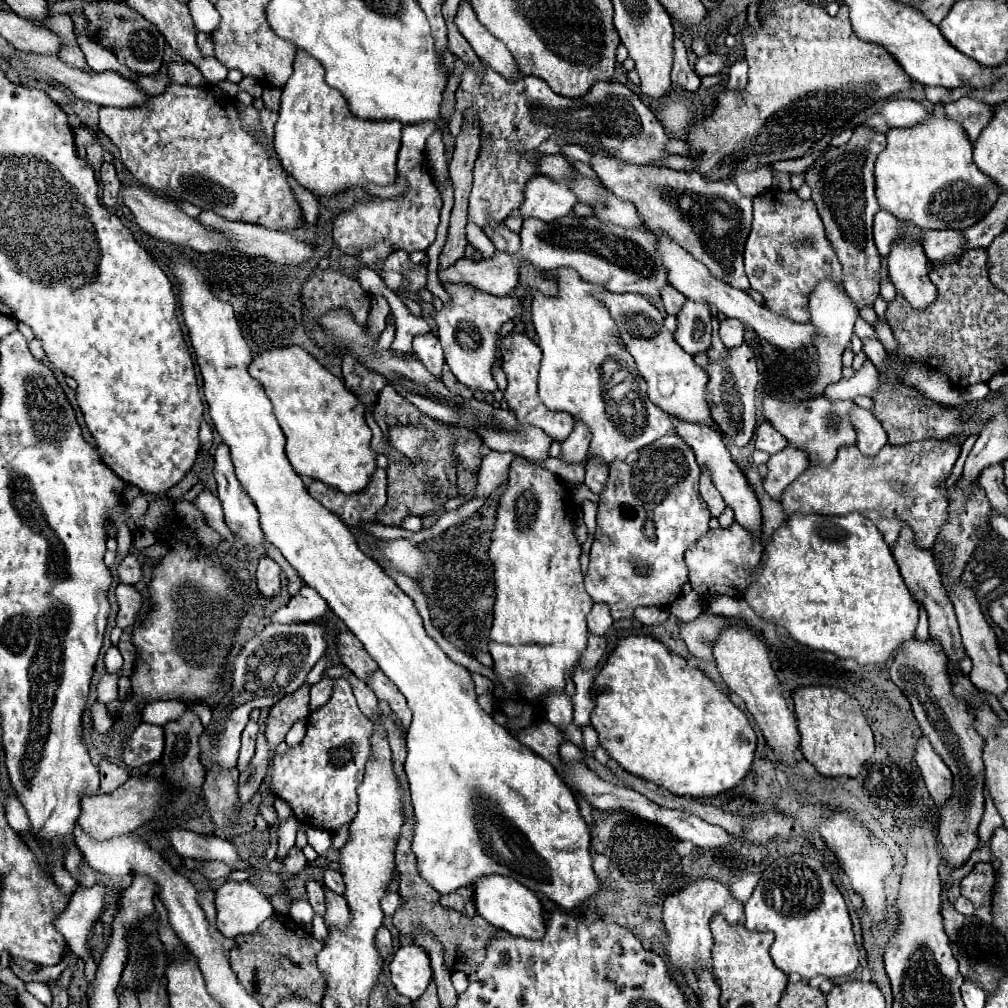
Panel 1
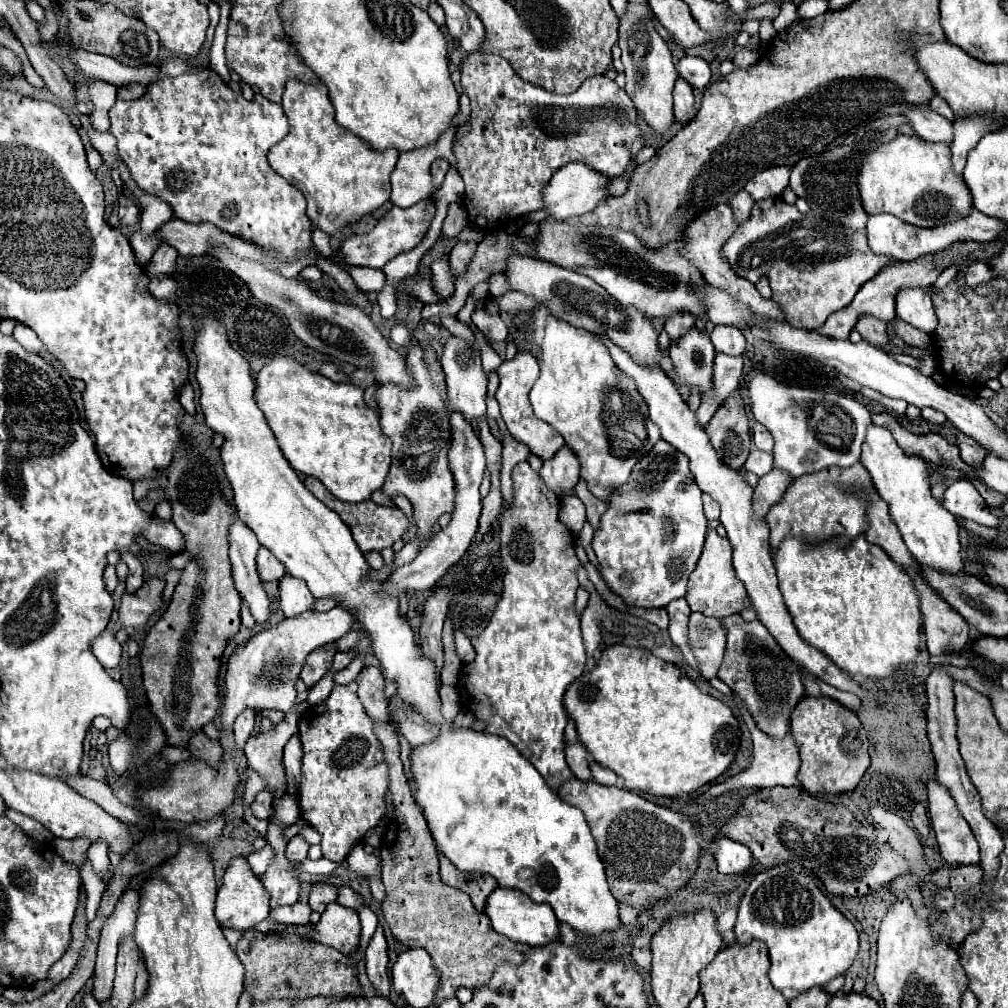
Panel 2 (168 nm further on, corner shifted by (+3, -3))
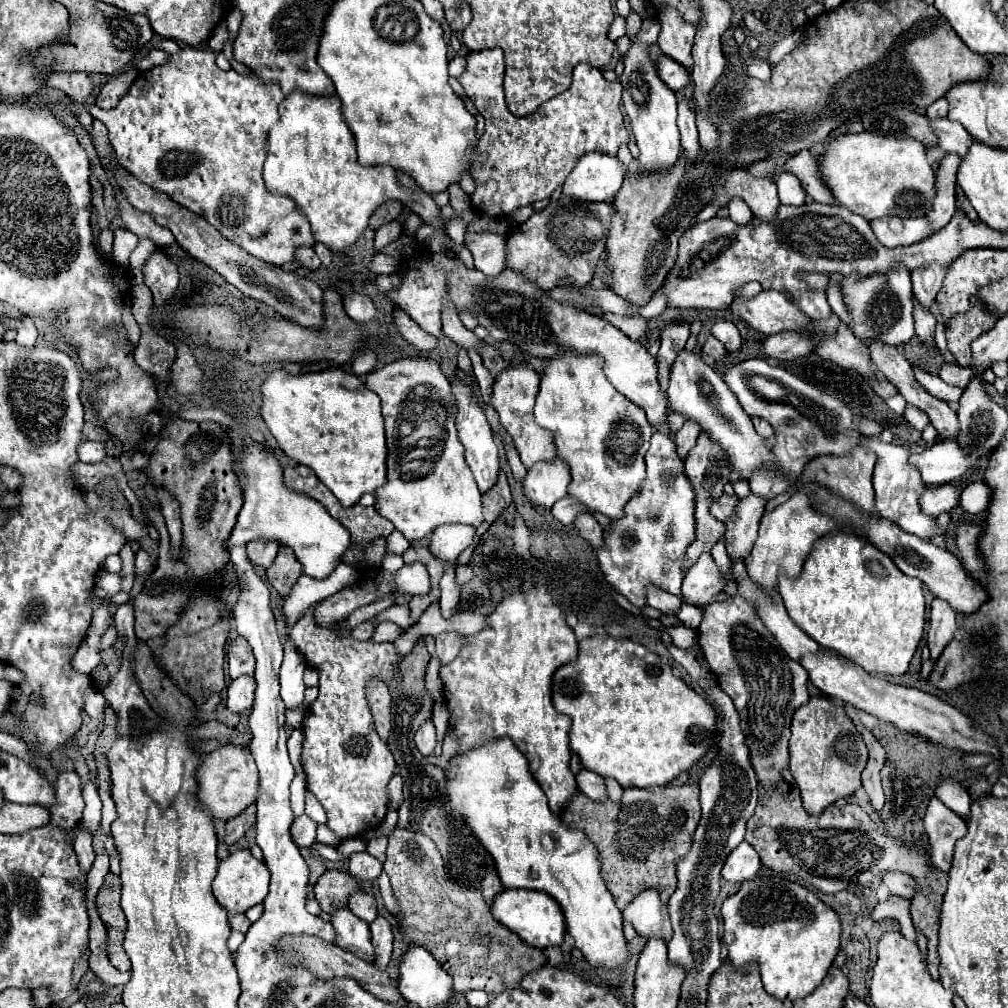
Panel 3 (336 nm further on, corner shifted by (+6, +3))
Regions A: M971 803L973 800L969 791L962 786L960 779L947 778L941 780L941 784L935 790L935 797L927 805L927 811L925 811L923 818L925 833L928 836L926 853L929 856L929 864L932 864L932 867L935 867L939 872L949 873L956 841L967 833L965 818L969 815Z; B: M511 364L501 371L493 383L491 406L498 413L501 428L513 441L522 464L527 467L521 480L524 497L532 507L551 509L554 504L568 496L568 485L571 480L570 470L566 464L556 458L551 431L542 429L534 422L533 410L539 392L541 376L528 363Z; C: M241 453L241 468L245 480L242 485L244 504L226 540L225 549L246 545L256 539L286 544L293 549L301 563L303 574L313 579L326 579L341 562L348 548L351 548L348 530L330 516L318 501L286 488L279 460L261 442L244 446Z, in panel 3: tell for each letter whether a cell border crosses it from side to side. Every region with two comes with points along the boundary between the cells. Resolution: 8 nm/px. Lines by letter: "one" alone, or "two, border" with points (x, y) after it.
A: two, border (934, 797), (941, 799), (964, 818)
B: two, border (557, 458), (550, 462), (540, 460), (527, 469)
C: one

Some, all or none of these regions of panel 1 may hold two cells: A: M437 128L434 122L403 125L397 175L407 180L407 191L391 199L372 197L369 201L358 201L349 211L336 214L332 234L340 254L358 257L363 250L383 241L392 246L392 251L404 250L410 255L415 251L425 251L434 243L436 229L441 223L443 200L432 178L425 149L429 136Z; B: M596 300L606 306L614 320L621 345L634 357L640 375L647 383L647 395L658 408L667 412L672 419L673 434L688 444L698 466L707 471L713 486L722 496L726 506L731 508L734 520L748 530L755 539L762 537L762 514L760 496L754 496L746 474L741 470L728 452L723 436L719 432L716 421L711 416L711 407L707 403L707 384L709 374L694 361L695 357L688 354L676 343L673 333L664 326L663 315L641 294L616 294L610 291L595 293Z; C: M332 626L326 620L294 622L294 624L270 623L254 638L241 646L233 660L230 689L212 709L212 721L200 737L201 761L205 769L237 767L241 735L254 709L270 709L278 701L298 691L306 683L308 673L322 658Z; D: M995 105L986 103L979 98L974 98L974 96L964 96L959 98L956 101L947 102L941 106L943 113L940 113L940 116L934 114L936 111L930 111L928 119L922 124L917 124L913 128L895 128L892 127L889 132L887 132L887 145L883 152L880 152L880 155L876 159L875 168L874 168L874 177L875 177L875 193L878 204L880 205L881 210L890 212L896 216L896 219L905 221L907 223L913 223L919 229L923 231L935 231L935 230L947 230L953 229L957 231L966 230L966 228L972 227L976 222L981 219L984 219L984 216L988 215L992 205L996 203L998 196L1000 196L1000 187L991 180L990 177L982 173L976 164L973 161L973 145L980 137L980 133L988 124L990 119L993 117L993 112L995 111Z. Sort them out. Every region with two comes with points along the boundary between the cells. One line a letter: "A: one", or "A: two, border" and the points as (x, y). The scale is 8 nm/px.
A: one
B: two, border (671, 416), (678, 416), (688, 422), (705, 423), (716, 429)
C: one
D: two, border (942, 113), (958, 122), (965, 131), (967, 138), (973, 144)

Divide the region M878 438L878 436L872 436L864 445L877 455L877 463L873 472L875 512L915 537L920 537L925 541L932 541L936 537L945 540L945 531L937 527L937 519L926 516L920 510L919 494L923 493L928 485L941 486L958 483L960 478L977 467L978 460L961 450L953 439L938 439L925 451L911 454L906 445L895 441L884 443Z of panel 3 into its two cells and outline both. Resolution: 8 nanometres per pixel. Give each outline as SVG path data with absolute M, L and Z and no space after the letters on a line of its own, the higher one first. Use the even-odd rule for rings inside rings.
M872 436L864 445L877 455L877 463L873 472L875 512L883 519L892 521L898 525L898 528L915 537L920 537L925 541L932 541L936 537L945 540L945 531L937 527L937 519L926 516L919 508L919 494L923 493L926 486L920 480L919 472L907 464L911 452L908 451L906 445L901 445L895 441L884 443L878 438L878 436Z
M938 439L921 453L907 459L917 472L924 486L941 486L958 483L960 478L977 467L975 457L968 455L953 439Z

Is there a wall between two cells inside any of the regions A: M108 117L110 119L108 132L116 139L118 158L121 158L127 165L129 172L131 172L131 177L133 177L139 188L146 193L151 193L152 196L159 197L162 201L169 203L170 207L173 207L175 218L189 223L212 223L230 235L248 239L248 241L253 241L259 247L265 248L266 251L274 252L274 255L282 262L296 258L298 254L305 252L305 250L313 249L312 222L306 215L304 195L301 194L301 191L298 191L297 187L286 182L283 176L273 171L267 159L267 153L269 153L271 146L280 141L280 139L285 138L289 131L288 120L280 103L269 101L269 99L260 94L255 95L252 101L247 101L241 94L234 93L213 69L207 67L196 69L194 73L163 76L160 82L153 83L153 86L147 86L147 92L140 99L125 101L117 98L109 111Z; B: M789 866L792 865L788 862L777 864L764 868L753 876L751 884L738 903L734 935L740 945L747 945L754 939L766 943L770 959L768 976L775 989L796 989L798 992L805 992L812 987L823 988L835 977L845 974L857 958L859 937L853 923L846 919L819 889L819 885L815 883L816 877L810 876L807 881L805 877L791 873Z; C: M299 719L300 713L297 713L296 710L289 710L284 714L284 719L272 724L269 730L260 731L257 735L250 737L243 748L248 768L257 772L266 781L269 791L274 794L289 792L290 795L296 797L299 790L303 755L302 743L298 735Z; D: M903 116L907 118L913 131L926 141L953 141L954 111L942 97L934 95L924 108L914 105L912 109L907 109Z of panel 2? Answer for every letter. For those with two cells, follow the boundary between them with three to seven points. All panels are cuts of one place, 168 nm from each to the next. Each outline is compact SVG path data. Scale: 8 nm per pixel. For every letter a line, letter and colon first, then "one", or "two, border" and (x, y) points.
A: one
B: one
C: two, border (297, 734), (294, 733), (283, 748), (282, 762), (287, 791)
D: two, border (925, 106), (930, 107), (951, 122)

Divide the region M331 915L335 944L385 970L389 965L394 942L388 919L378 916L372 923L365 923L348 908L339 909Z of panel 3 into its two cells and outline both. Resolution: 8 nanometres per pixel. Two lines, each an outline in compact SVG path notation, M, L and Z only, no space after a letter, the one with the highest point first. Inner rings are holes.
M339 909L332 913L331 924L335 931L335 944L364 959L370 964L375 964L375 949L371 941L369 923L356 917L350 909Z
M381 916L369 924L371 941L375 949L375 965L382 970L389 965L393 950L394 934L390 925L388 919Z

